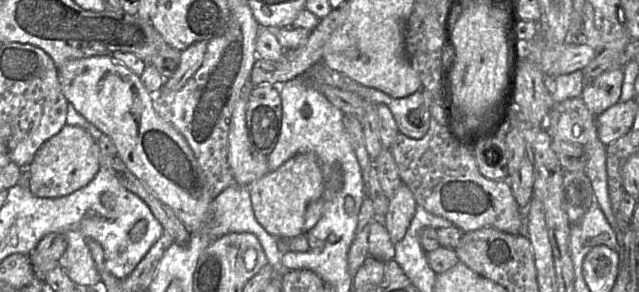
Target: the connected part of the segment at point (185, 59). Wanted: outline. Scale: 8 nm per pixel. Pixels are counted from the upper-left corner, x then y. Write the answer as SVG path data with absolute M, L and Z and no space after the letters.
M198 41L181 52L180 63L174 74L164 80L164 88L167 91L177 91L181 89L188 79L201 66L207 48L206 41Z

